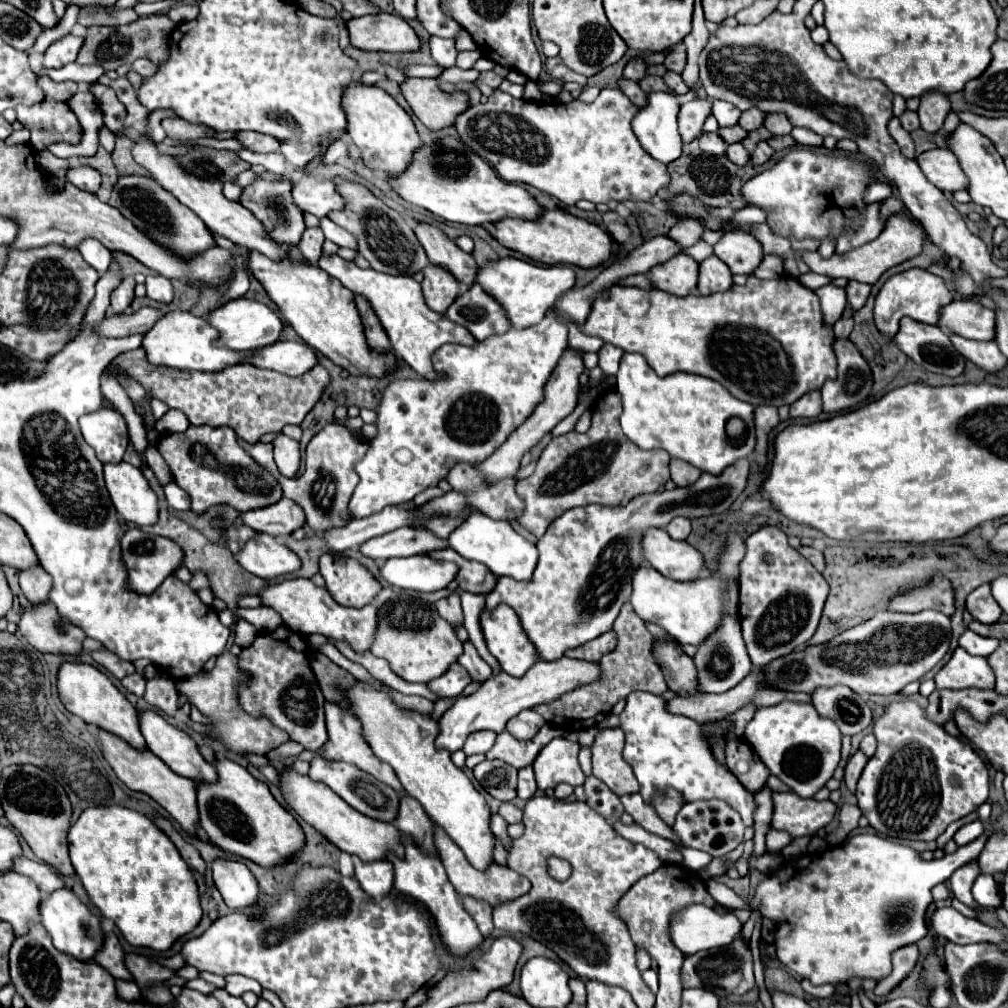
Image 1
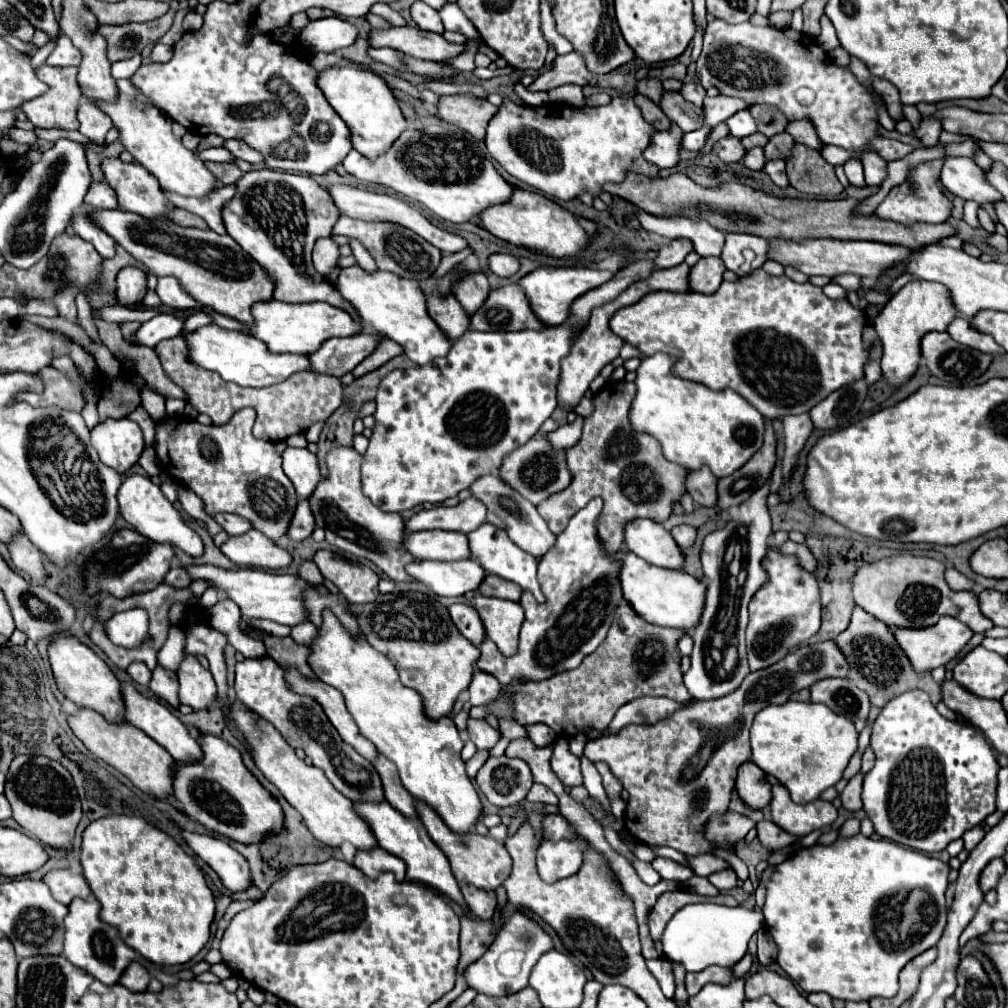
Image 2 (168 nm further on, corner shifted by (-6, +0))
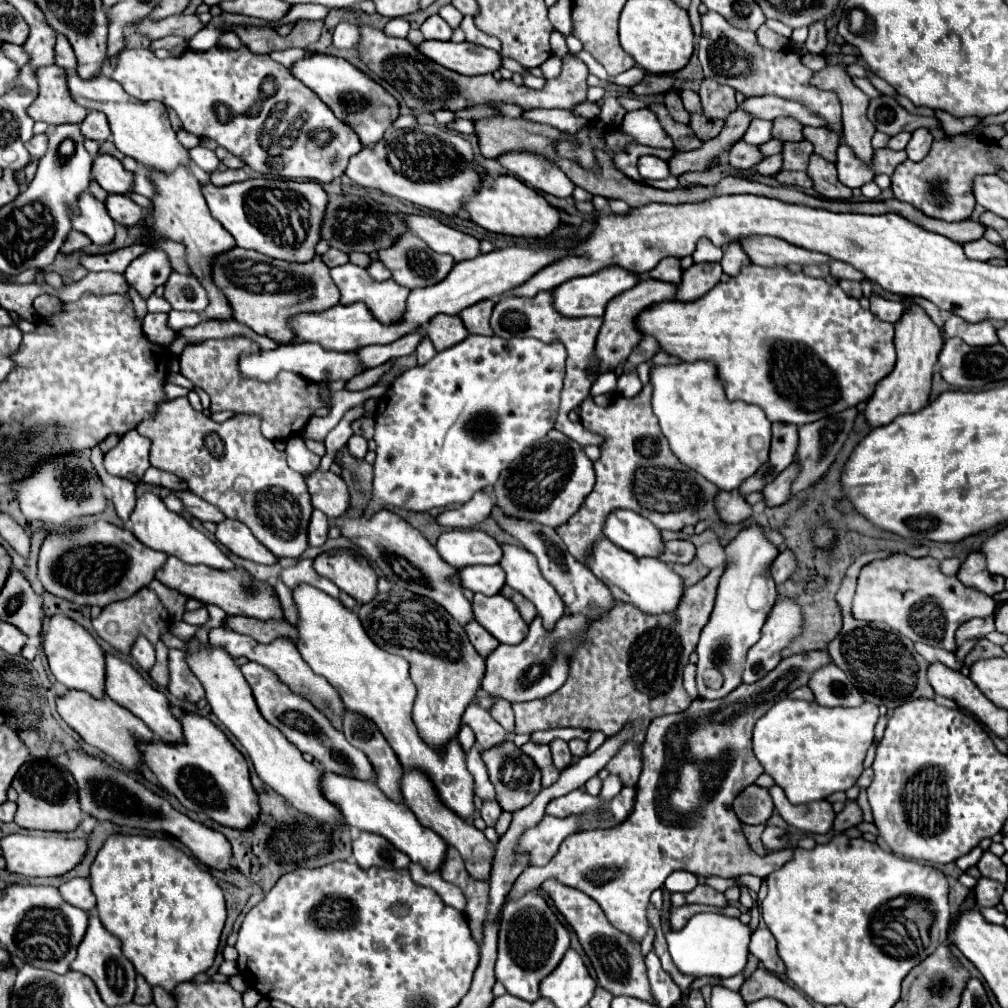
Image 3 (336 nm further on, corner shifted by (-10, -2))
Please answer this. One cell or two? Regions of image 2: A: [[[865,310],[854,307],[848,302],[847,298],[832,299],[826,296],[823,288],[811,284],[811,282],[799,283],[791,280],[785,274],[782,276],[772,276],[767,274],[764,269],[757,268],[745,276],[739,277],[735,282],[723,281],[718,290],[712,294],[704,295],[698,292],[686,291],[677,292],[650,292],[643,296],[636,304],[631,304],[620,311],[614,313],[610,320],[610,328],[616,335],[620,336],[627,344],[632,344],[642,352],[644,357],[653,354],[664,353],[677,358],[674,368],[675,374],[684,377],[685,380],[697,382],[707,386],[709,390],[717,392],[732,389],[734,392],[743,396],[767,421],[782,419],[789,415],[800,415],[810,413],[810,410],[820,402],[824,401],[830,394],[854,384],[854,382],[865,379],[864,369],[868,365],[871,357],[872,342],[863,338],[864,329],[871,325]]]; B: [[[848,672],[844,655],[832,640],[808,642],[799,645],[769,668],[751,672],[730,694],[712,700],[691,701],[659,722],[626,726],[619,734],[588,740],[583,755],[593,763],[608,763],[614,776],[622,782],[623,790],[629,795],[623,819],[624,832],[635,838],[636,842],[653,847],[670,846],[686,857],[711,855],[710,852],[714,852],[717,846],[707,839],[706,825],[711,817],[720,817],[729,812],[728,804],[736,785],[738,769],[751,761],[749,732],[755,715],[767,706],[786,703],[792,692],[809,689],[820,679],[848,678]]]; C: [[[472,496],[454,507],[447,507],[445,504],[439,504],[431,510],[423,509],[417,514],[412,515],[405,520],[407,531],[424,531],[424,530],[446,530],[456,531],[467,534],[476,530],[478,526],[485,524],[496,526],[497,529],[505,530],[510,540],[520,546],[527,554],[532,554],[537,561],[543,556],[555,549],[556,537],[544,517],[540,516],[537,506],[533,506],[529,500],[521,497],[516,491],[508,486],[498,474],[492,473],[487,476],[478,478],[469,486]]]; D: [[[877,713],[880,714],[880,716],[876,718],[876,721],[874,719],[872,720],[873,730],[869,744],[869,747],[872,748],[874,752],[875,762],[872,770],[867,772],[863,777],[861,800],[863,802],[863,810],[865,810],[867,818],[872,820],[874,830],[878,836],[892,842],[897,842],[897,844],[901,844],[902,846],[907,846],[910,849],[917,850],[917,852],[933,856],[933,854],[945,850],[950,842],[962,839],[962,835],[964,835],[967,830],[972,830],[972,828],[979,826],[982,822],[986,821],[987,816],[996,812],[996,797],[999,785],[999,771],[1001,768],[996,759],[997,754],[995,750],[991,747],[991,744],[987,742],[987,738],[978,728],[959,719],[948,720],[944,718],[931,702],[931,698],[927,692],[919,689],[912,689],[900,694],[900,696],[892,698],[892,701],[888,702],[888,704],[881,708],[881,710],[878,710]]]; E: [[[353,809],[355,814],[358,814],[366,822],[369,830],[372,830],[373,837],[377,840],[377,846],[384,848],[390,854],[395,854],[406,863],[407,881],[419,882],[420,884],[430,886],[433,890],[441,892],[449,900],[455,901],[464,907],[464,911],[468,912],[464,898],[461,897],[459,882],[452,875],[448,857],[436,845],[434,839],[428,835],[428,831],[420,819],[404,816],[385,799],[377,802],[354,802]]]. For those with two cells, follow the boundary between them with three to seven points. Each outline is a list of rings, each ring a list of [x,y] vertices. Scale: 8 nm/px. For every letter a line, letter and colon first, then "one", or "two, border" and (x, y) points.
A: one
B: one
C: two, border (472, 495), (485, 506), (485, 518), (487, 520)
D: one
E: one

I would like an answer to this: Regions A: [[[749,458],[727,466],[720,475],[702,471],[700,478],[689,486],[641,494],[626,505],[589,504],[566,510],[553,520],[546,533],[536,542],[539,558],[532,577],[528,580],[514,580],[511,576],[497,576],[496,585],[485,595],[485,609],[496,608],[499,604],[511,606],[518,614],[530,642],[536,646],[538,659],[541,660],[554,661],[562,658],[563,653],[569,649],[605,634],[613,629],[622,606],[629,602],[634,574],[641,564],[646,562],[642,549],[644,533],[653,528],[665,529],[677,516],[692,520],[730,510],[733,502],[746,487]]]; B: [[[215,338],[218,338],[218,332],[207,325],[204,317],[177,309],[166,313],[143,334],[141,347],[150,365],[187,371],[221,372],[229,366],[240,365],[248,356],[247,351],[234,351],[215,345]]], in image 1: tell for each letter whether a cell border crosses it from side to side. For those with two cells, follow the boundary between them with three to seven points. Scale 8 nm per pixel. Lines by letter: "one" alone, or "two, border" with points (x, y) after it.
A: one
B: one

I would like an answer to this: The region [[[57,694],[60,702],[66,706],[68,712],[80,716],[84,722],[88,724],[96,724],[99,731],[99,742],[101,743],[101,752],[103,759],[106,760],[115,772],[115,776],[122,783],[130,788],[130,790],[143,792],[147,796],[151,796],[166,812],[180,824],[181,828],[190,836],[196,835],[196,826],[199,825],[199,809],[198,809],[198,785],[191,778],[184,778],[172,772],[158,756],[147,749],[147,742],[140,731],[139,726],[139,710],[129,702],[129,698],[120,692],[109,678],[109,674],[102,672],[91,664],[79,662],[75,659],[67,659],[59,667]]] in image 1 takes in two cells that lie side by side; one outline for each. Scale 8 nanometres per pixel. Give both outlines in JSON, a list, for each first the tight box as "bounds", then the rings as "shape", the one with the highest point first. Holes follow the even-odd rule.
[{"bounds":[57,659,147,752],"shape":[[[67,659],[59,667],[57,689],[60,702],[66,706],[68,712],[80,716],[88,724],[96,724],[101,730],[118,736],[140,752],[147,750],[147,742],[140,731],[139,710],[114,686],[108,673],[91,664]]]},{"bounds":[99,731,199,836],"shape":[[[99,731],[99,742],[101,743],[101,752],[103,759],[106,760],[115,772],[115,776],[130,790],[143,792],[151,796],[166,812],[180,824],[181,828],[190,836],[196,835],[196,826],[199,825],[198,809],[198,785],[191,778],[184,778],[172,772],[158,756],[145,750],[140,752],[132,746],[129,746],[124,740],[106,732]]]}]

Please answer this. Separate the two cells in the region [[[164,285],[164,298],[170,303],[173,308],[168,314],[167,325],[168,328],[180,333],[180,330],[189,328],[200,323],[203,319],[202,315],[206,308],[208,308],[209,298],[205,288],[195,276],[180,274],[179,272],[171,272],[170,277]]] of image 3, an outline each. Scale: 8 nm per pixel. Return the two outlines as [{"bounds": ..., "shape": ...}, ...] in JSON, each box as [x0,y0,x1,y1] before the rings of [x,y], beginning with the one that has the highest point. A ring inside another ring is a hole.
[{"bounds":[164,272,209,315],"shape":[[[171,272],[164,285],[164,298],[173,310],[197,312],[203,315],[209,298],[205,288],[195,276]]]},{"bounds":[167,309,202,334],"shape":[[[172,309],[168,314],[167,325],[168,328],[178,334],[180,330],[195,326],[200,323],[202,319],[201,314],[197,314],[197,312],[185,312]]]}]

